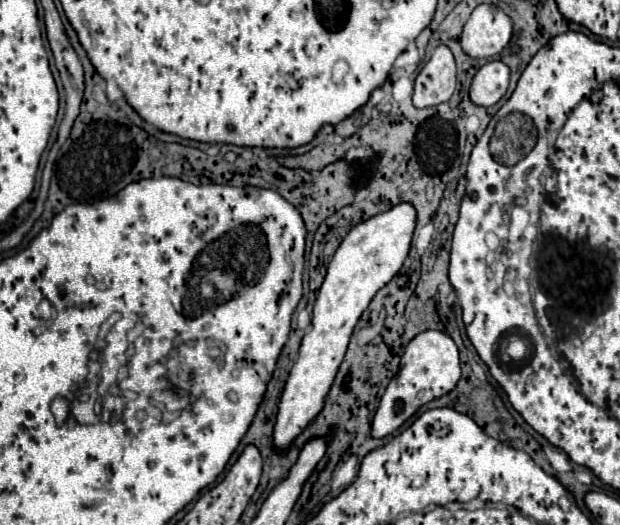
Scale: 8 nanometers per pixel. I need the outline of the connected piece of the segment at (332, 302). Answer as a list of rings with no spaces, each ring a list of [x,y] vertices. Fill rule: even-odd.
[[[406,202],[376,214],[356,224],[338,246],[326,278],[318,290],[314,304],[314,316],[308,332],[302,338],[298,360],[286,380],[282,400],[278,406],[278,418],[274,426],[274,444],[278,450],[286,450],[290,442],[312,422],[322,410],[324,398],[334,382],[338,366],[344,358],[348,340],[362,312],[368,308],[374,294],[386,286],[402,268],[416,224],[416,212]]]

